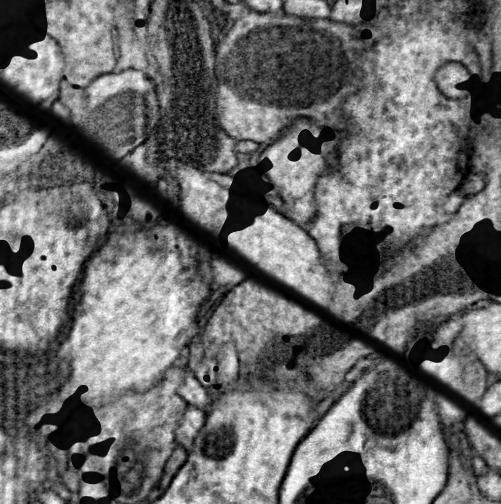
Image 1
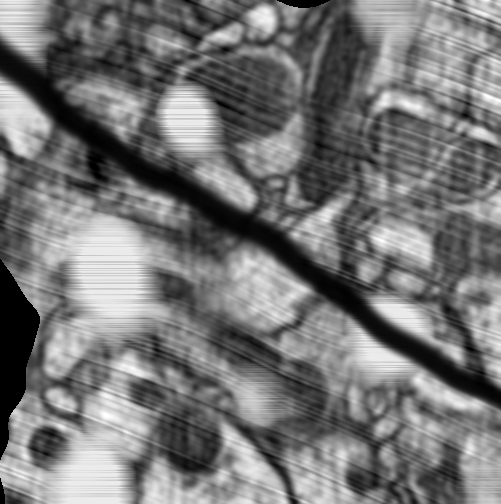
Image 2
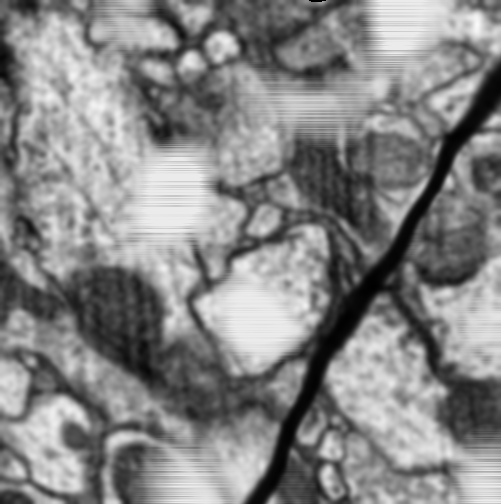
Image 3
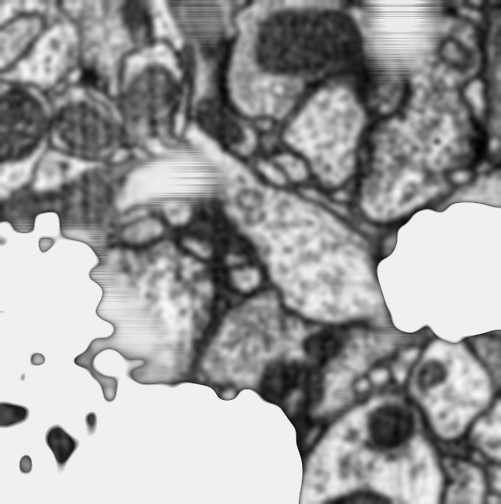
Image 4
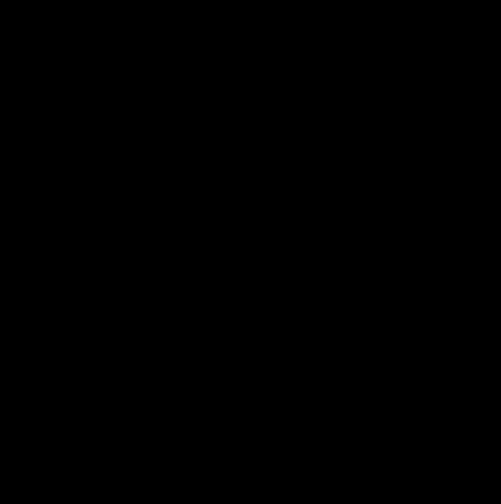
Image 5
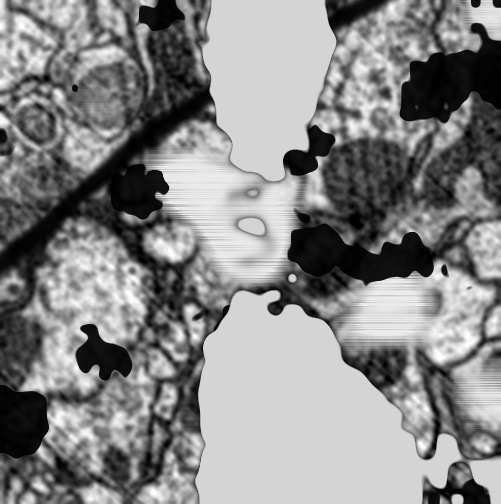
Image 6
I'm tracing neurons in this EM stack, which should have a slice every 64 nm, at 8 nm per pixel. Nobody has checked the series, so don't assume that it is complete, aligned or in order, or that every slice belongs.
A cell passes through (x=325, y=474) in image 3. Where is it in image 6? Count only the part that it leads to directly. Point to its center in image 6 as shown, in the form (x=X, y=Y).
(x=169, y=397)

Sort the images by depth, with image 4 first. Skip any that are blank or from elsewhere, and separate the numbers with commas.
4, 2, 1, 6, 3

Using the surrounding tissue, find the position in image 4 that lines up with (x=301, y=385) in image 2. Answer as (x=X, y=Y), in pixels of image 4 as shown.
(x=282, y=371)

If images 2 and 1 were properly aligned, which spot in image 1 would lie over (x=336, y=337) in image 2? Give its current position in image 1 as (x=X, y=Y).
(x=249, y=308)

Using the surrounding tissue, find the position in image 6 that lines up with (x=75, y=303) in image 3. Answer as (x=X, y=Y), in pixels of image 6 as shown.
(x=413, y=171)

